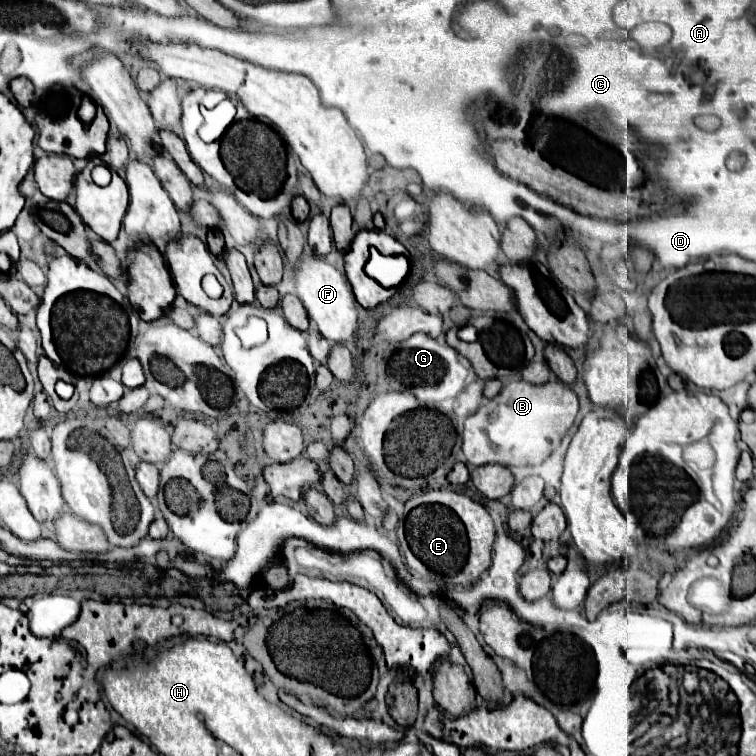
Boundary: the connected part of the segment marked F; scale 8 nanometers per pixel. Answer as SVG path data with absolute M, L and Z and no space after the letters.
M305 246L303 250L301 264L295 270L295 280L297 280L299 300L303 302L309 318L317 322L319 332L335 344L349 346L351 342L355 342L357 300L353 296L349 280L337 268L333 268L323 256L315 256L315 252L309 246Z

